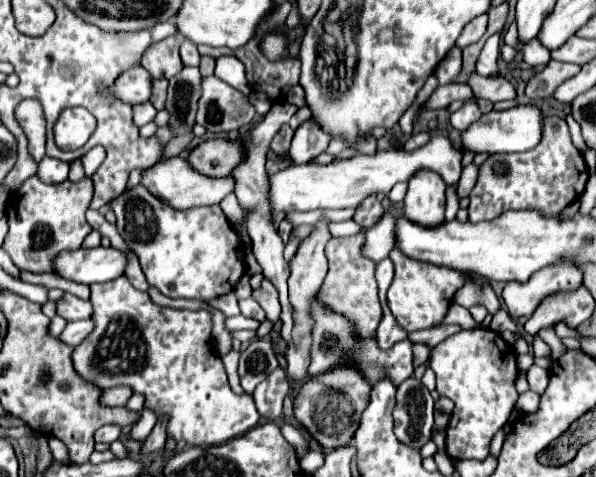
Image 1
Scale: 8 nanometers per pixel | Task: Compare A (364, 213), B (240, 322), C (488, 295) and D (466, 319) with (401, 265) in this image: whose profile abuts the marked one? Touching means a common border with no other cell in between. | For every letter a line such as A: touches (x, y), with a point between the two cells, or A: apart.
A: apart
B: apart
C: touches (458, 289)
D: touches (447, 312)

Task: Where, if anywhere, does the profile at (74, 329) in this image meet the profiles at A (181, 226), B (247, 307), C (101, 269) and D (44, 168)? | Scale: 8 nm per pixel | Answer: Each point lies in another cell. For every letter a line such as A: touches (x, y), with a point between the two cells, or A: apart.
A: apart
B: apart
C: apart
D: apart

